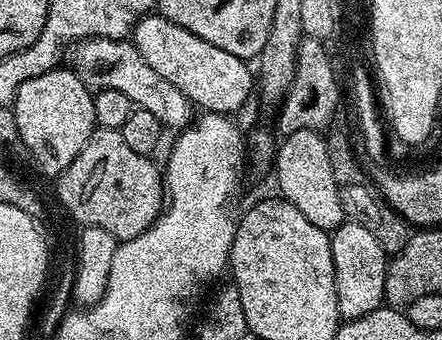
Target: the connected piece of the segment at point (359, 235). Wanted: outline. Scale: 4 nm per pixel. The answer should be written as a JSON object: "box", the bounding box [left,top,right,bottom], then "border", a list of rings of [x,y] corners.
{"box":[331,219,387,321],"border":[[[346,219],[344,224],[334,228],[331,242],[331,258],[335,266],[335,298],[337,314],[342,321],[363,318],[363,314],[371,314],[371,310],[385,304],[385,269],[387,254],[375,234],[367,230],[359,222]]]}

